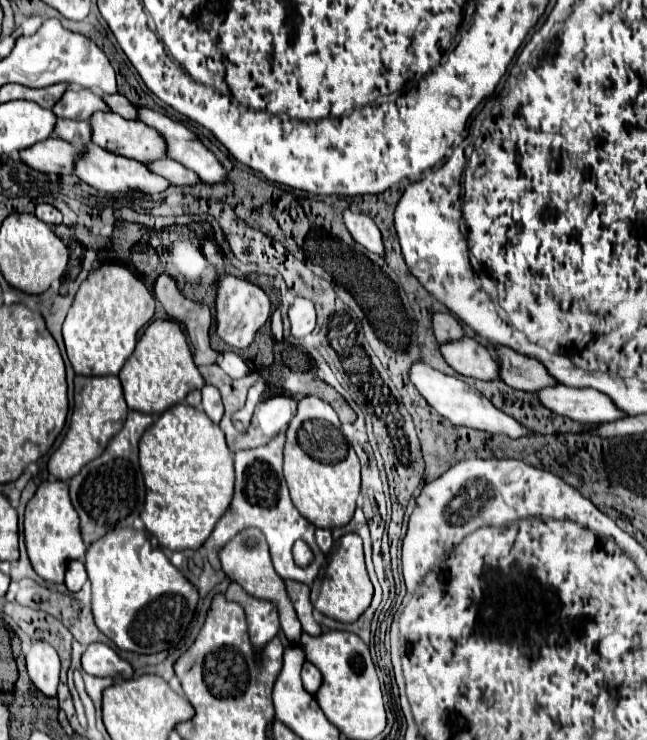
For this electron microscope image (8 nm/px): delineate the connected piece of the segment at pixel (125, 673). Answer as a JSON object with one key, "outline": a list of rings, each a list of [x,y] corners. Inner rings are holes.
{"outline":[[[90,644],[82,654],[82,668],[92,676],[110,676],[110,678],[132,678],[132,666],[122,660],[110,646],[106,644]]]}

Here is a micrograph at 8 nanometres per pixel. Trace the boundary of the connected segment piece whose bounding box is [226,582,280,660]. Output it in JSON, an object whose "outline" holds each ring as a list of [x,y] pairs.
{"outline":[[[232,582],[226,590],[226,598],[240,604],[246,612],[246,620],[248,620],[248,634],[250,634],[250,642],[254,644],[254,654],[256,660],[260,660],[260,652],[262,648],[278,634],[280,630],[280,616],[276,610],[276,604],[268,602],[268,600],[260,600],[250,596],[248,592],[242,590],[240,584]]]}

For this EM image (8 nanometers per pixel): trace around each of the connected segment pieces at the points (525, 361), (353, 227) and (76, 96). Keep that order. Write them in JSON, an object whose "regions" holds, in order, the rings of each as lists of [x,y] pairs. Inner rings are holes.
{"regions":[[[[494,346],[494,350],[496,362],[500,366],[500,380],[508,386],[524,392],[536,392],[556,384],[556,380],[546,372],[544,366],[540,366],[538,360],[504,346]]],[[[346,208],[342,212],[342,218],[344,218],[348,232],[352,232],[352,238],[358,244],[362,244],[366,250],[370,250],[378,256],[384,256],[384,244],[382,244],[380,230],[376,228],[376,224],[372,222],[370,216],[358,214],[358,212],[352,212],[350,208]]],[[[68,88],[60,102],[52,108],[58,118],[70,118],[70,120],[88,120],[92,112],[96,110],[108,110],[100,96],[92,94],[84,88]]]]}

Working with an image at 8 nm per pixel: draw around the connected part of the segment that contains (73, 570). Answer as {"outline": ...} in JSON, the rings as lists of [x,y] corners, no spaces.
{"outline":[[[72,560],[72,562],[68,564],[68,570],[66,570],[66,580],[64,580],[66,588],[68,588],[70,592],[80,592],[80,588],[84,586],[86,580],[88,580],[88,578],[86,578],[84,564],[82,564],[80,560]]]}

